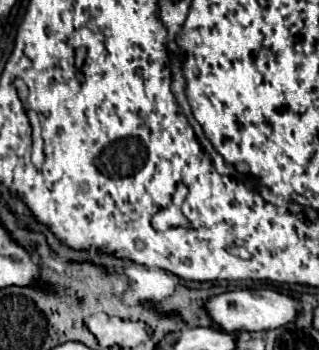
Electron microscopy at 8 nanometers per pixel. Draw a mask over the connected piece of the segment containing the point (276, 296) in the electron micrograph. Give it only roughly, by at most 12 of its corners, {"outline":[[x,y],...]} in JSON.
{"outline":[[274,289],[210,297],[206,311],[226,333],[278,329],[300,301]]}

